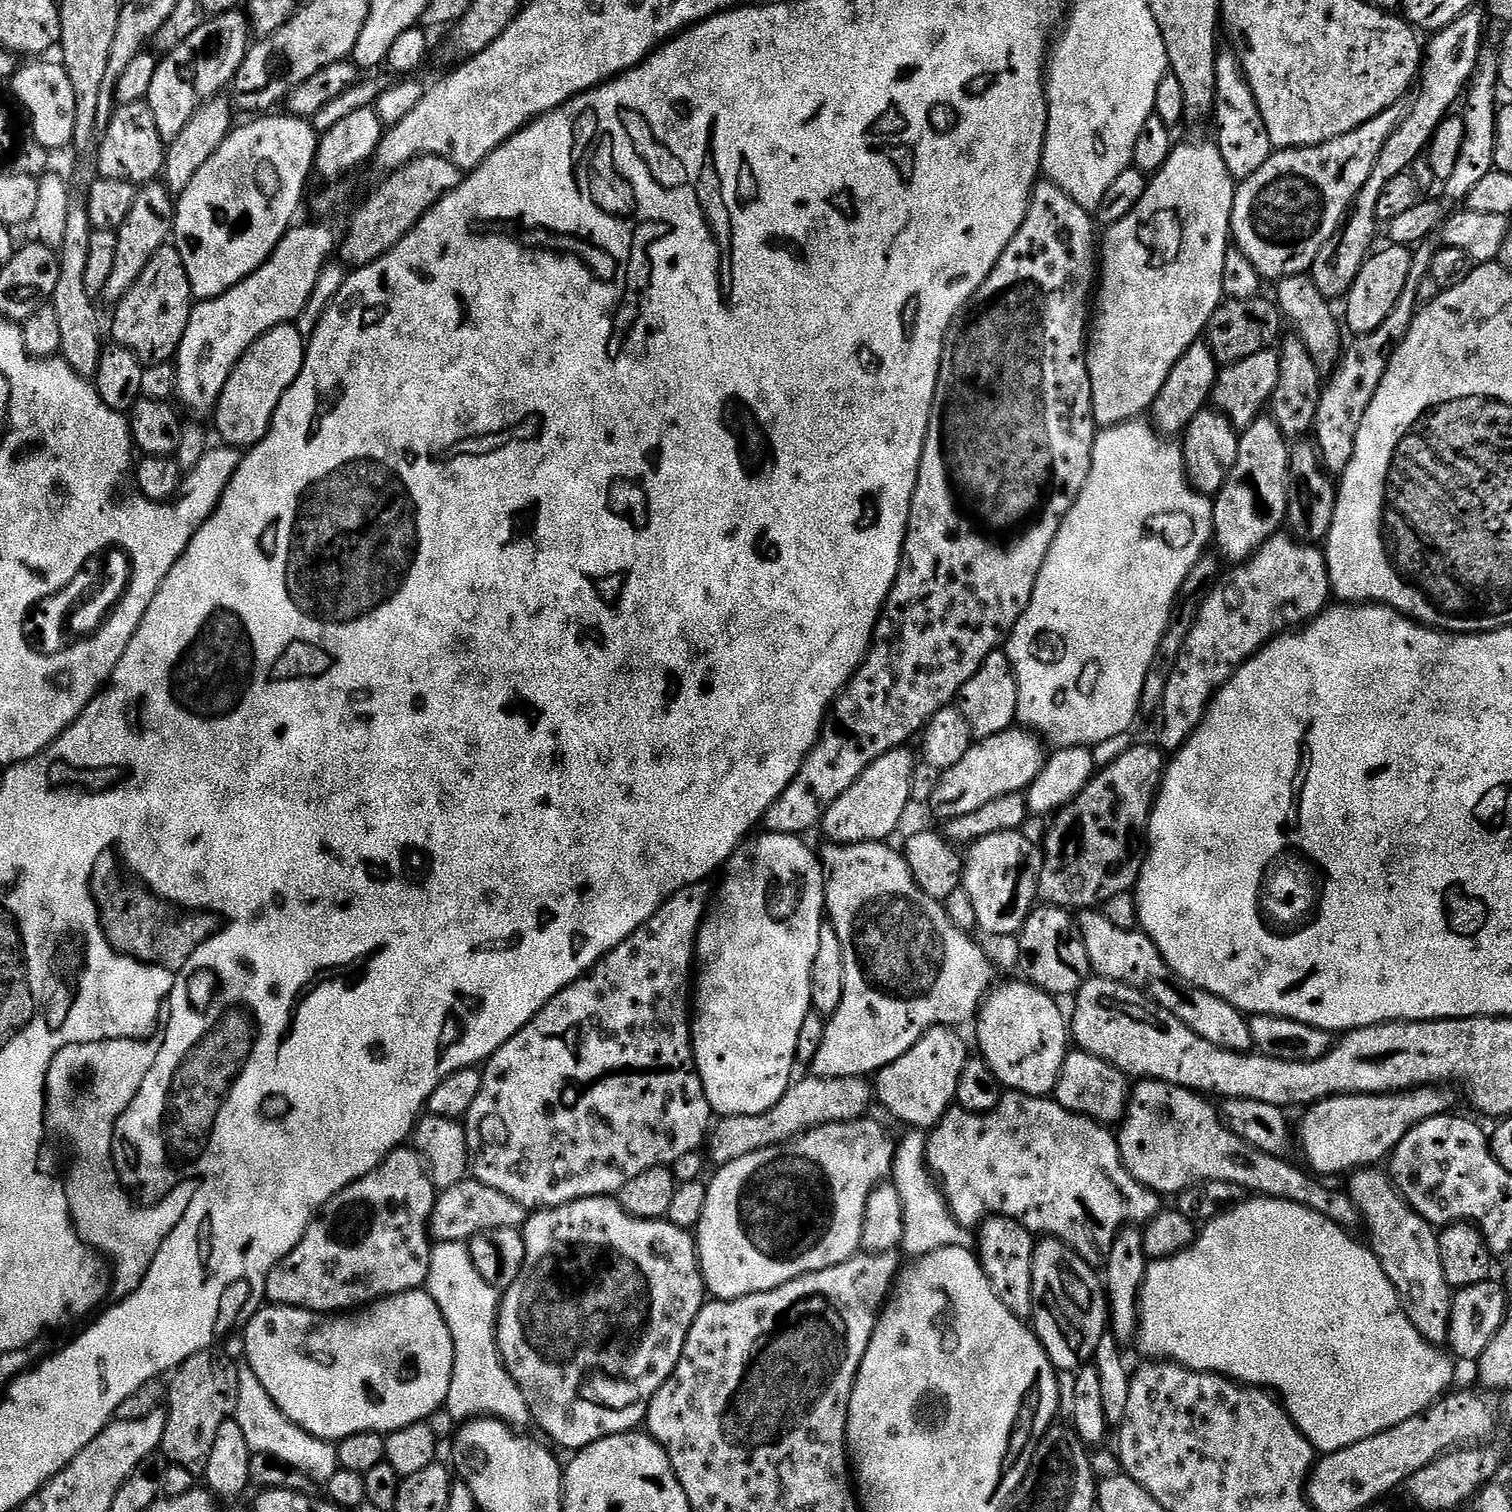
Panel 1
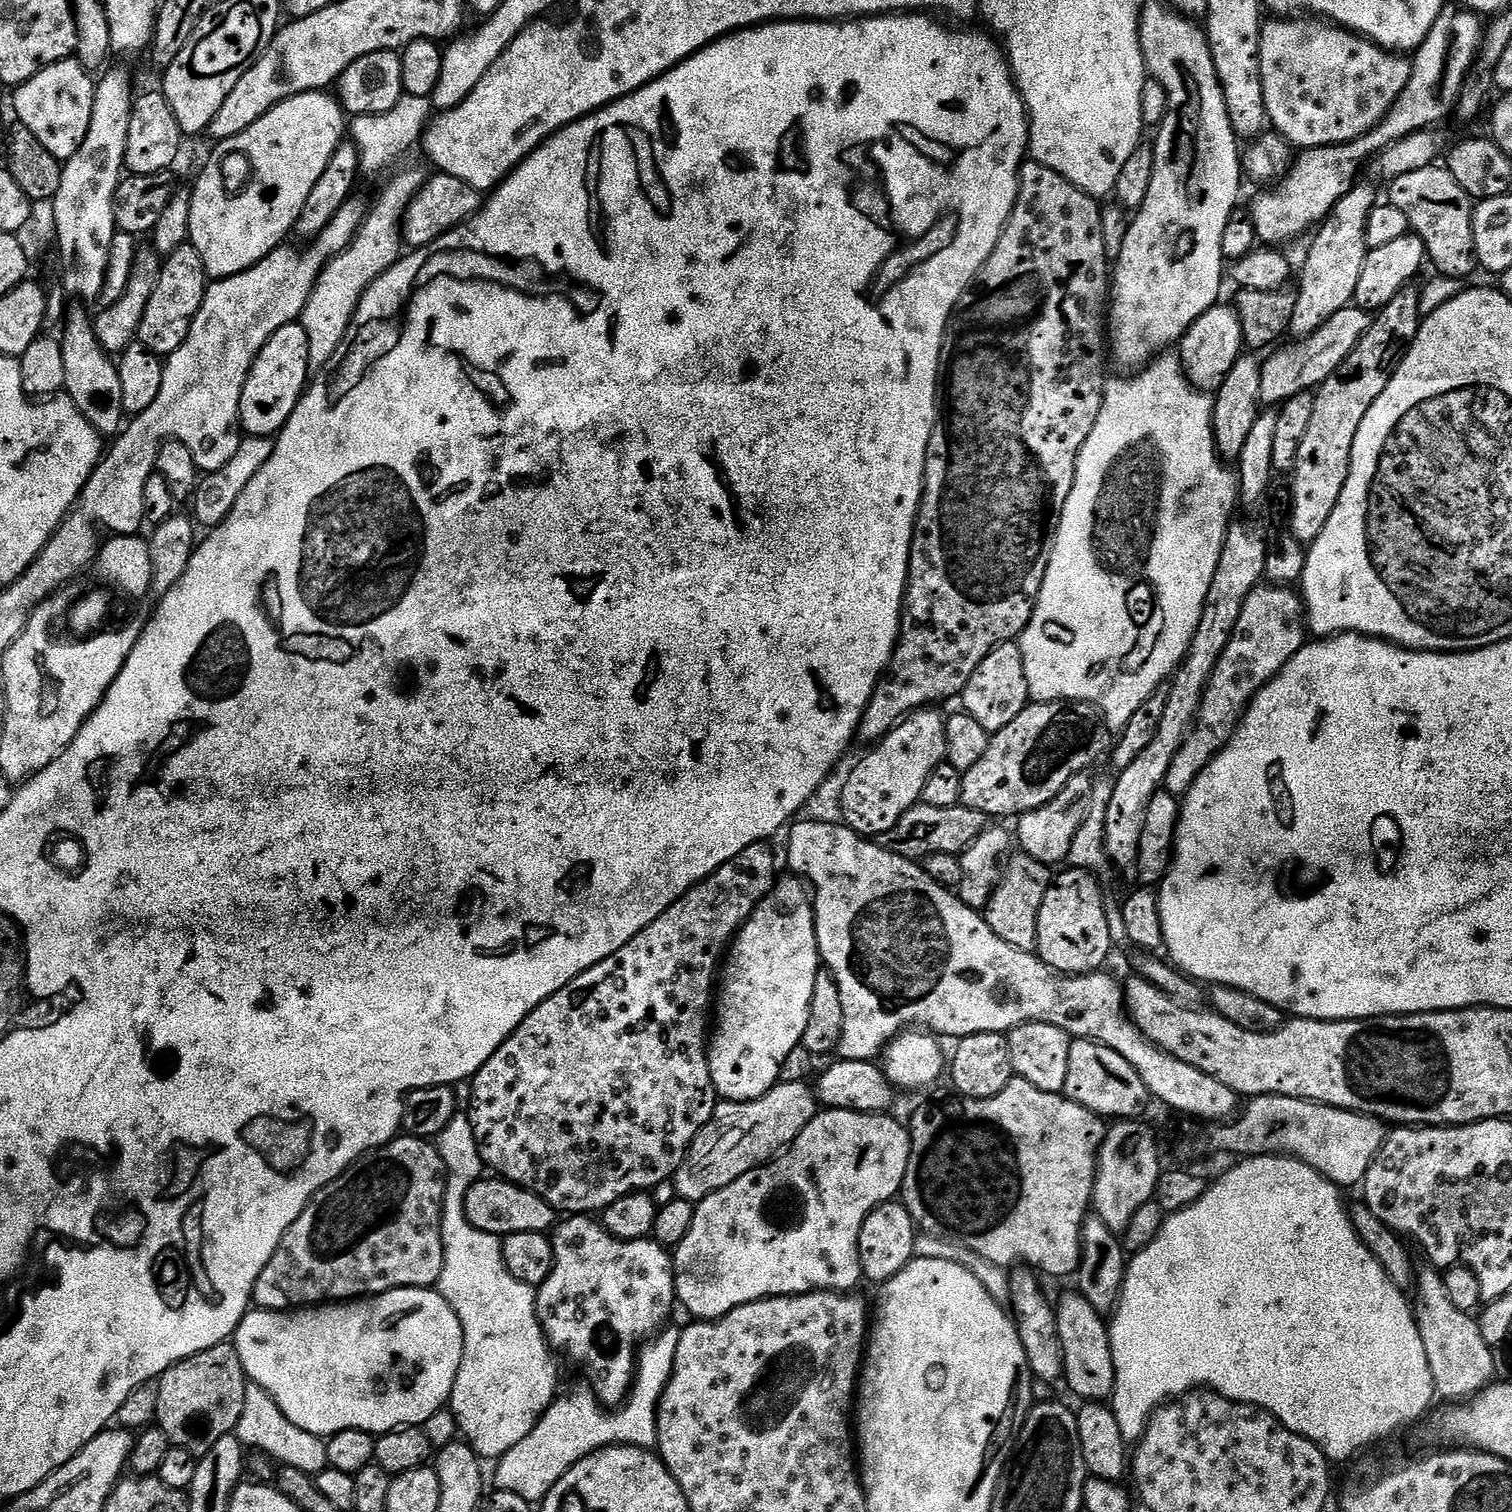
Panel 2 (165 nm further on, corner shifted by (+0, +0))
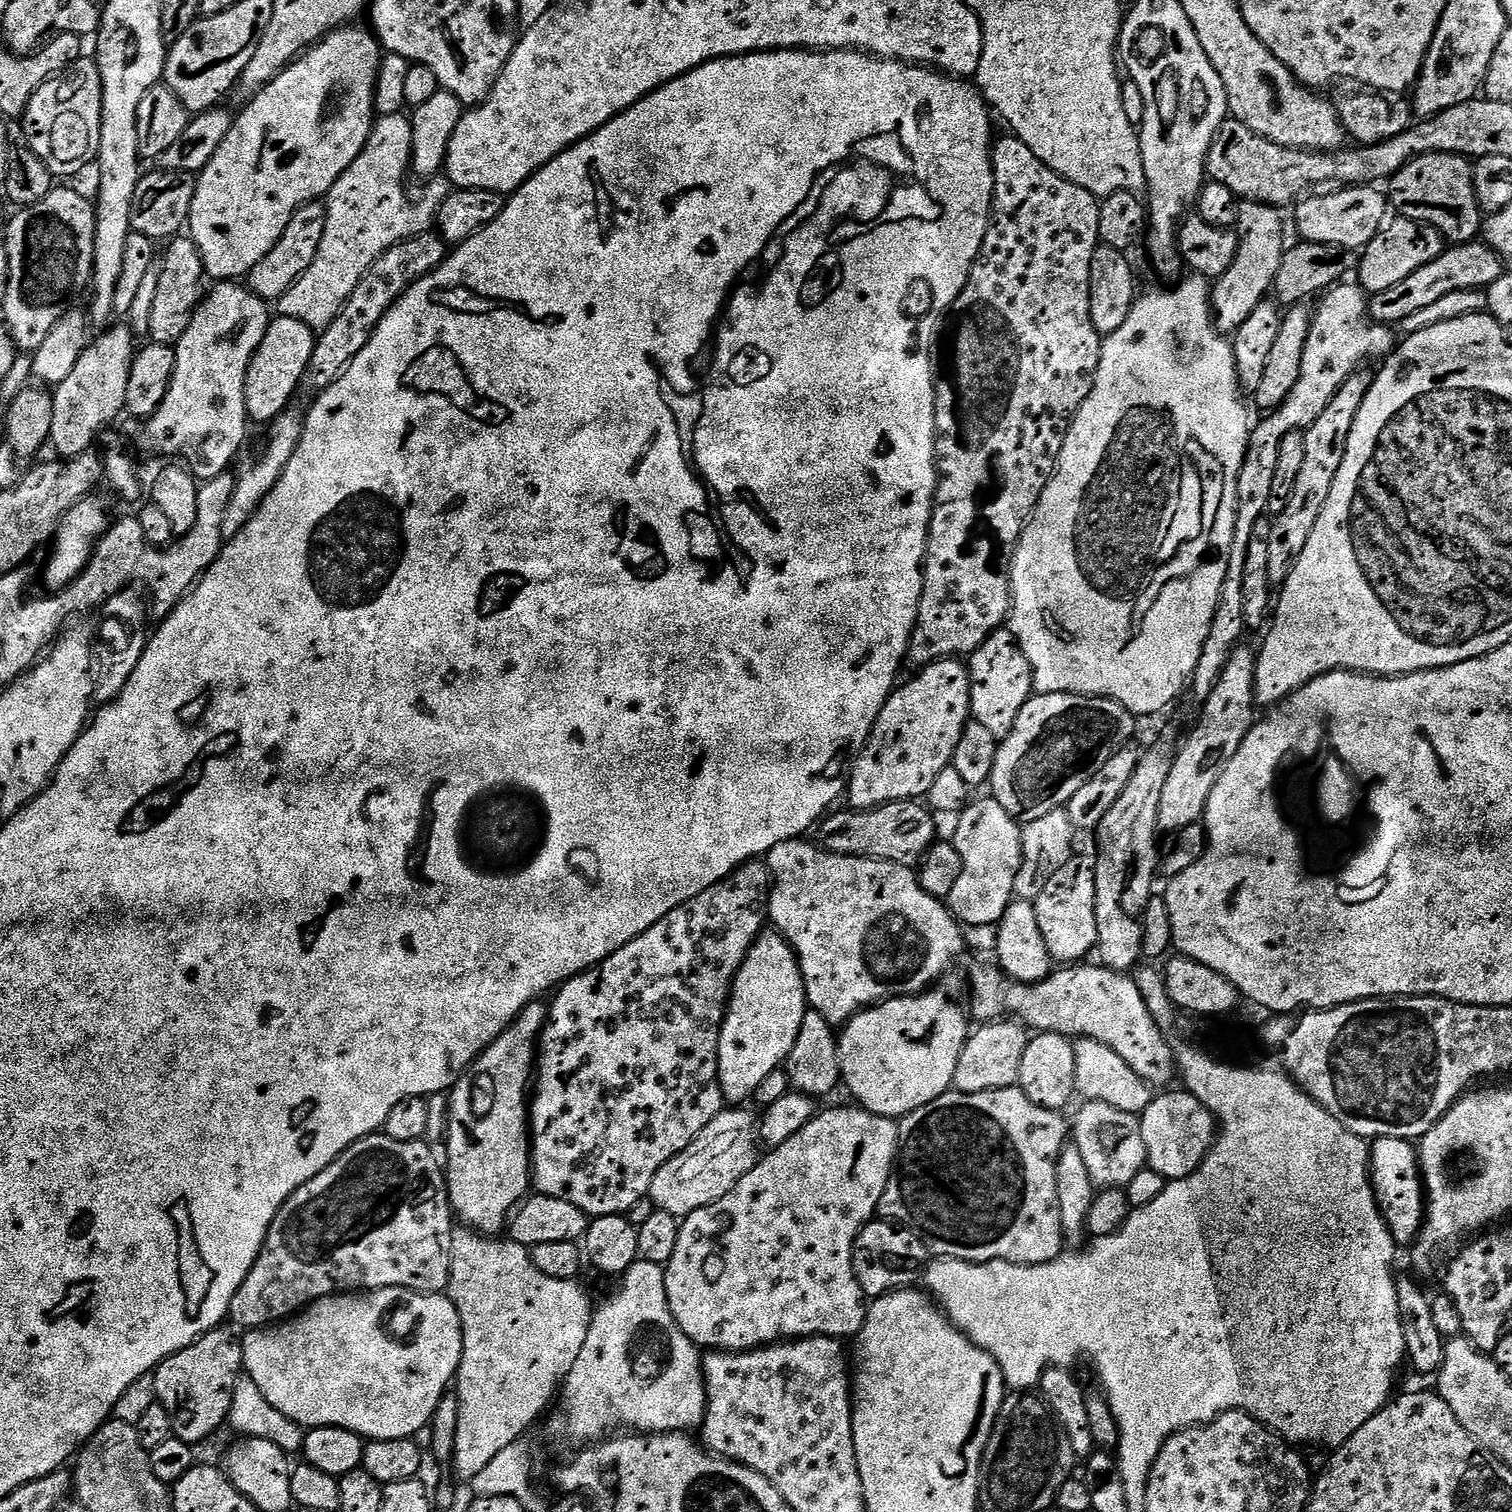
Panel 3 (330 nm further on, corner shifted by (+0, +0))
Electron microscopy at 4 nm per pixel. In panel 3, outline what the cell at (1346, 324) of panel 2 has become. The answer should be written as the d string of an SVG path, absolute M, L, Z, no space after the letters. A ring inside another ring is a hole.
M1486 242L1470 244L1452 244L1445 247L1443 254L1434 258L1434 262L1426 262L1426 266L1418 266L1410 278L1390 286L1390 290L1375 293L1370 300L1370 316L1377 324L1399 326L1410 314L1415 314L1425 306L1440 301L1446 294L1454 294L1454 290L1487 289L1506 271L1505 261Z

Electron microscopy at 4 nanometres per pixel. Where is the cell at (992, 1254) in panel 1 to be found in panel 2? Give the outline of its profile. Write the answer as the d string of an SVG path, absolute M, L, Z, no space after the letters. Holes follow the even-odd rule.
M1016 1266L1011 1269L1009 1275L1009 1290L1012 1295L1010 1312L1014 1317L1014 1323L1022 1346L1026 1350L1026 1362L1033 1377L1044 1384L1061 1383L1064 1376L1064 1351L1062 1342L1058 1338L1058 1326L1056 1325L1056 1313L1053 1305L1048 1304L1044 1292L1040 1289L1041 1277L1033 1269L1027 1266Z

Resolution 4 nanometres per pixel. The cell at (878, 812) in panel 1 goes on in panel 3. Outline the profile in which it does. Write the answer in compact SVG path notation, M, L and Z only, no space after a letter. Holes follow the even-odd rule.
M949 658L946 660L935 660L932 664L925 664L919 669L920 672L913 680L908 680L899 685L888 697L884 708L878 714L878 718L872 727L872 733L868 735L868 741L864 743L864 747L860 749L858 755L851 761L850 771L846 777L846 800L849 800L851 807L856 810L871 810L881 808L883 804L889 804L895 800L914 800L919 801L921 798L927 797L928 791L934 784L935 778L942 770L946 770L952 763L952 755L958 746L958 738L962 738L962 730L968 724L972 714L972 703L970 702L970 674L968 673L968 665L963 659Z

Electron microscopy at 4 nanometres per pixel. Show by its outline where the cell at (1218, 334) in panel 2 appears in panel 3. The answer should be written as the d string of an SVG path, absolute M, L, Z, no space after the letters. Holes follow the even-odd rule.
M1244 202L1240 204L1240 212L1236 215L1240 246L1230 270L1222 274L1211 285L1212 315L1216 329L1225 334L1234 334L1254 314L1254 306L1261 304L1273 291L1278 268L1286 251L1284 244L1284 220L1279 207L1268 204Z

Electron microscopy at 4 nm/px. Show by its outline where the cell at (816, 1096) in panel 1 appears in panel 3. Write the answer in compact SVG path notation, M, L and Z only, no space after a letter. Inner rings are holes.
M740 1106L731 1110L716 1115L685 1152L670 1158L670 1162L654 1174L650 1195L659 1211L683 1218L694 1210L702 1210L702 1206L710 1206L710 1202L718 1202L718 1198L730 1194L736 1183L761 1159L757 1117L743 1112L745 1109Z

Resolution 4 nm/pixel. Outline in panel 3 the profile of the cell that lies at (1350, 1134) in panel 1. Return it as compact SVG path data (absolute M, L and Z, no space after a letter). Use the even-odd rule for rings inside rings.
M1164 1090L1161 1094L1153 1095L1152 1101L1144 1107L1143 1112L1139 1113L1140 1125L1142 1126L1142 1142L1146 1142L1146 1158L1148 1159L1147 1167L1152 1168L1158 1174L1162 1174L1164 1176L1165 1181L1169 1180L1181 1180L1182 1178L1186 1178L1190 1175L1190 1173L1194 1172L1199 1164L1204 1161L1206 1154L1212 1148L1212 1144L1216 1141L1216 1137L1218 1135L1218 1125L1216 1122L1215 1116L1213 1116L1212 1111L1210 1111L1205 1104L1200 1102L1198 1098L1194 1098L1194 1094L1187 1090L1179 1090L1180 1092L1168 1092L1172 1090Z

